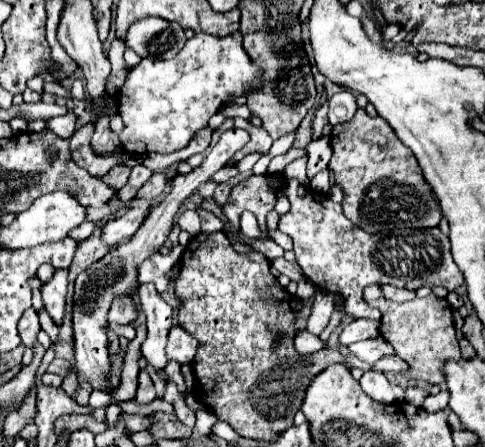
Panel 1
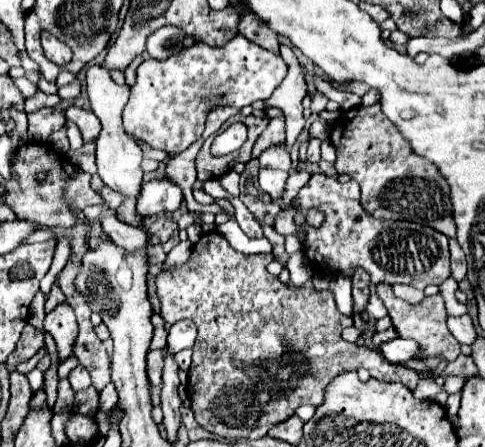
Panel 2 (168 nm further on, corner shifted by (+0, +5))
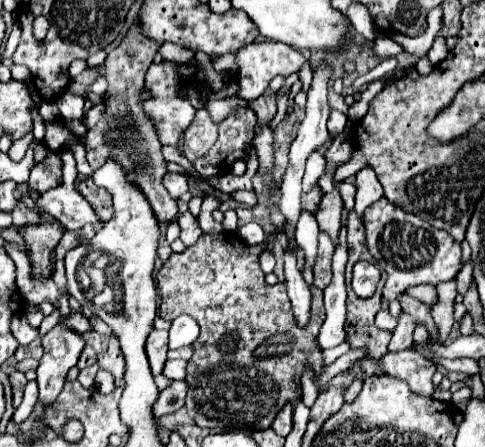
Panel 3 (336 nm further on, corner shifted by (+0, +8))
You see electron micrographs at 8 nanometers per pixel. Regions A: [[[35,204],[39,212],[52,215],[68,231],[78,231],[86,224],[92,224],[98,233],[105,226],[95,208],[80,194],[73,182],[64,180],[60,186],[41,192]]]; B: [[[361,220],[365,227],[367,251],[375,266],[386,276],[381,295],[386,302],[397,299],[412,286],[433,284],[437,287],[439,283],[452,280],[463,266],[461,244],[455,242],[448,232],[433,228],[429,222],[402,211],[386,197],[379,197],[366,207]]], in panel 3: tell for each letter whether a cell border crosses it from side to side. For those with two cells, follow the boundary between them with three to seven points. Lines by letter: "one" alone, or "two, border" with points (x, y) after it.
A: one
B: one

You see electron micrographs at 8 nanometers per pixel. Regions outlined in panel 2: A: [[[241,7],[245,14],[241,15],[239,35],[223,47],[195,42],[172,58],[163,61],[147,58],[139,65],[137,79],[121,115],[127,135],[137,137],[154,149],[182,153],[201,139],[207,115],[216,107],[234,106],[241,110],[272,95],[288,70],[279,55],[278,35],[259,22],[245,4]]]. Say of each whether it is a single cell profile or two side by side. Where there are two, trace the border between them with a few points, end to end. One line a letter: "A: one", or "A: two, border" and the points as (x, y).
A: two, border (239, 34), (259, 44), (278, 54)

